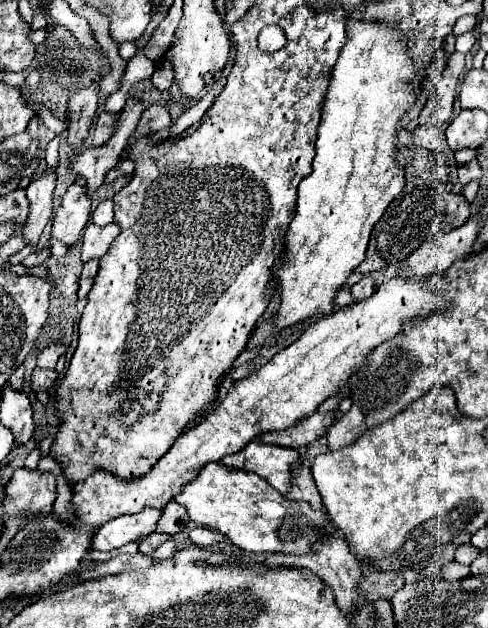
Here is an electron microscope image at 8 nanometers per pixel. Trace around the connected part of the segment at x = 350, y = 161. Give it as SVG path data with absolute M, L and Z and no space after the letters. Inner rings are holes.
M355 17L347 19L347 33L349 41L339 53L323 103L323 115L319 123L321 135L315 143L317 155L313 159L313 171L299 183L296 214L285 235L283 265L275 273L281 285L281 313L277 315L277 329L285 329L313 315L327 315L333 311L333 299L337 291L345 285L349 273L365 257L369 235L375 223L405 185L405 167L401 167L395 157L401 151L397 143L397 131L401 129L399 121L403 115L415 107L423 93L423 87L417 89L415 85L419 67L407 51L409 39L405 31L395 27L395 23L361 21Z

